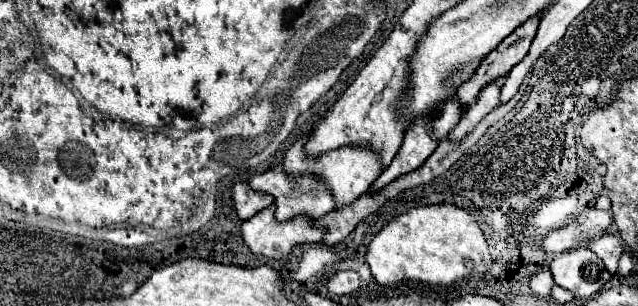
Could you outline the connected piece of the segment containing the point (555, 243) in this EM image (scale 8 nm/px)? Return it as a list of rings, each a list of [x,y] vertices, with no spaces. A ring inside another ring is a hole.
[[[587,209],[567,227],[561,227],[545,235],[543,249],[547,253],[563,253],[577,247],[587,247],[587,243],[603,235],[611,223],[613,223],[613,215],[609,211]]]

